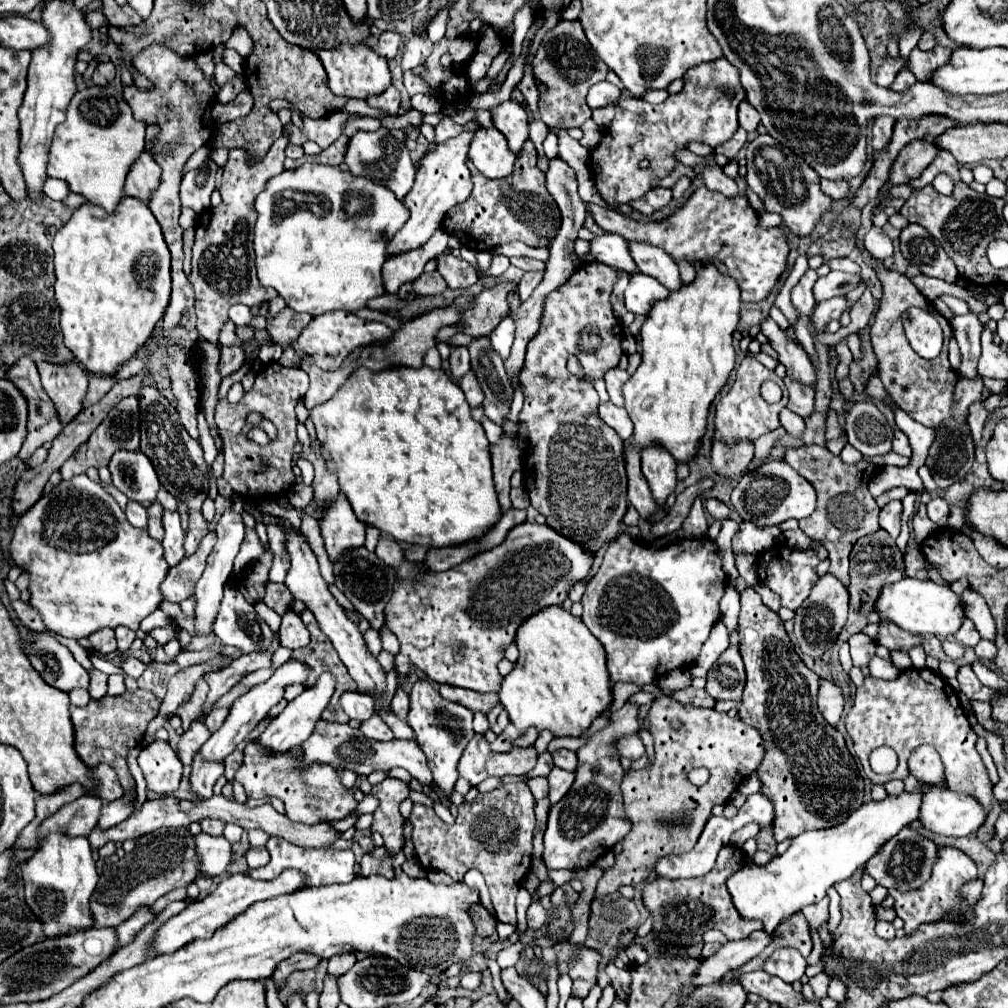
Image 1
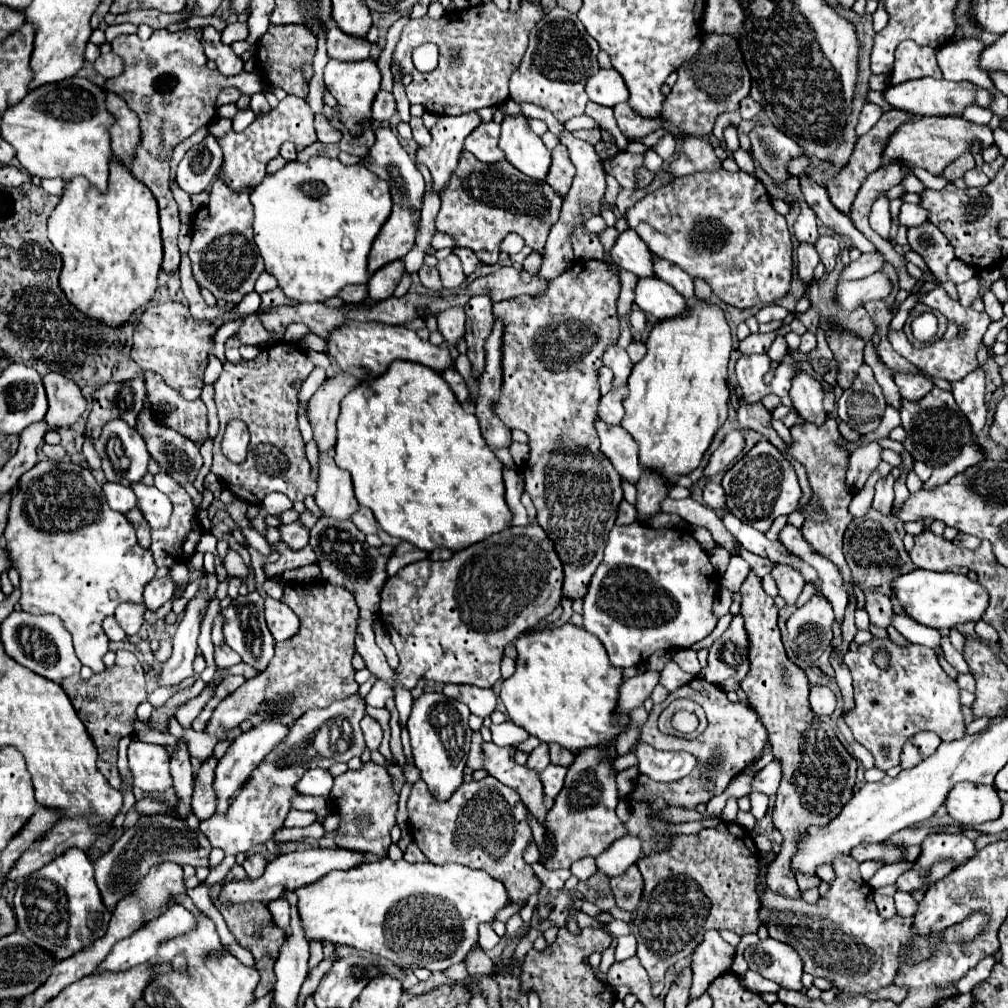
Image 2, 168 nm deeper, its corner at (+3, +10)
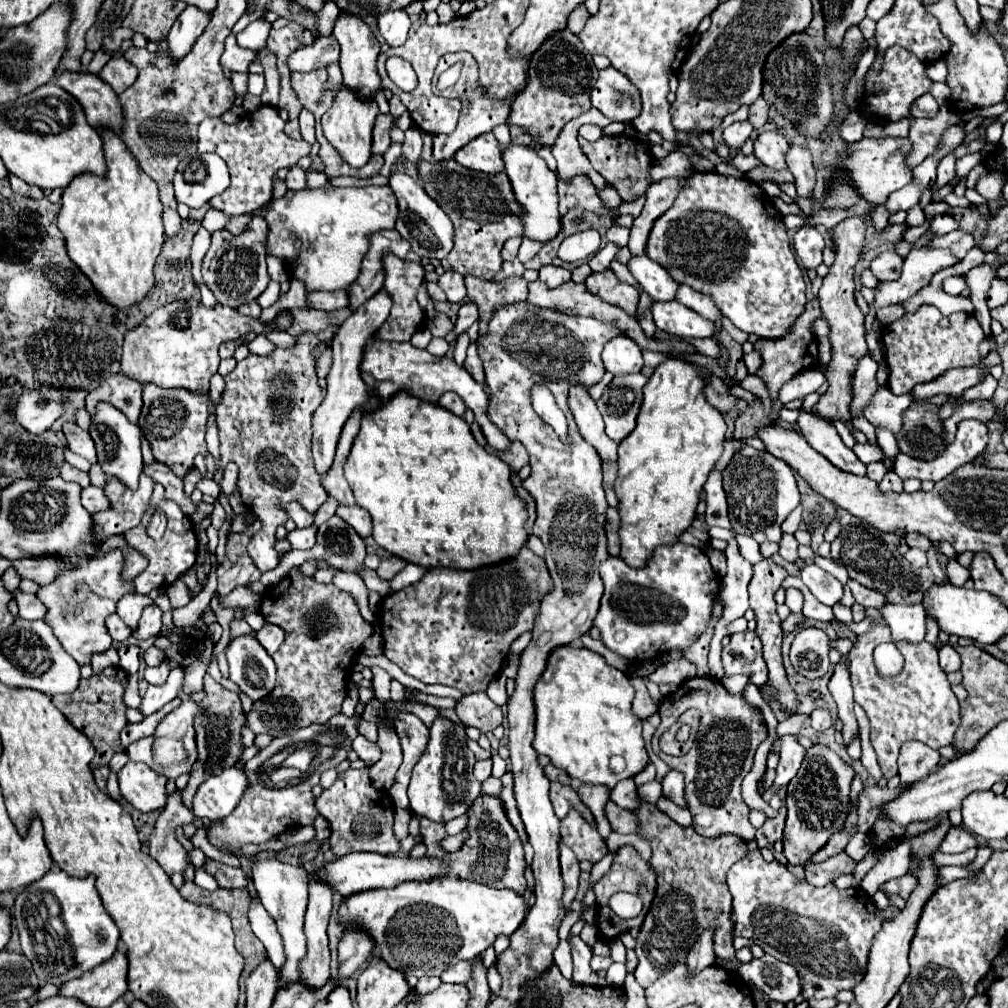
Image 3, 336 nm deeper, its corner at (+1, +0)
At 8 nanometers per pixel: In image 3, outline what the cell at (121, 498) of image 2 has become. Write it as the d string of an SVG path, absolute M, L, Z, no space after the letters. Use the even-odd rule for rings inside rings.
M86 487L82 491L82 503L84 507L90 511L90 513L98 513L98 511L108 511L112 505L110 505L110 499L106 497L106 493L98 487Z

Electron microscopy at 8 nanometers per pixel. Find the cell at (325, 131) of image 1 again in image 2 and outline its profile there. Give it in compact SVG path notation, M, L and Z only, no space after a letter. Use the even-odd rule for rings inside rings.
M288 95L284 101L280 101L276 109L256 117L242 133L236 133L230 129L224 137L220 137L218 145L224 151L224 165L222 165L222 173L218 173L218 179L222 179L224 185L228 185L234 191L254 189L266 177L266 163L278 155L280 145L284 141L294 141L296 145L302 145L302 147L316 143L314 113L300 97Z

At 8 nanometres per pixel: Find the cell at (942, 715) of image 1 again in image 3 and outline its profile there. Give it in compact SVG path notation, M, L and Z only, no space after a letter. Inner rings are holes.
M874 619L874 627L868 633L856 637L856 645L850 651L850 677L854 687L854 701L866 711L870 719L870 743L878 755L882 775L892 779L898 775L896 759L904 741L916 739L932 749L940 749L952 743L960 727L960 703L952 693L946 673L938 665L938 651L930 643L896 643L904 657L904 669L894 679L878 677L872 665L872 649L878 643L890 641L890 629L884 619Z

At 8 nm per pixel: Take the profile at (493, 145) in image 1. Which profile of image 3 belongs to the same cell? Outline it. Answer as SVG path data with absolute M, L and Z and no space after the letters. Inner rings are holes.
M484 133L480 137L476 137L472 143L464 145L454 159L460 165L474 169L474 171L484 171L484 173L504 171L500 143L496 141L496 137L492 133Z

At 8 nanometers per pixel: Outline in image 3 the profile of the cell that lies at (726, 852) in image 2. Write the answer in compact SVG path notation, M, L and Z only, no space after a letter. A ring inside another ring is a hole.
M642 801L640 811L636 813L640 819L640 835L652 839L652 859L648 863L656 873L656 895L636 939L636 981L644 989L650 987L660 975L672 969L674 963L686 959L700 931L706 931L708 927L714 931L716 955L736 961L732 895L726 885L726 871L748 853L746 841L730 833L712 839L702 837L694 827L680 827L658 811L656 805L648 805L646 801Z

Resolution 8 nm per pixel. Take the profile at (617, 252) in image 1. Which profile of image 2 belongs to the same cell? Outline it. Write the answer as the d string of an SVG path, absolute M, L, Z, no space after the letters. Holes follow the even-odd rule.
M626 229L624 233L618 235L612 247L612 259L620 267L624 267L626 271L632 271L638 277L656 277L650 249L632 229Z

